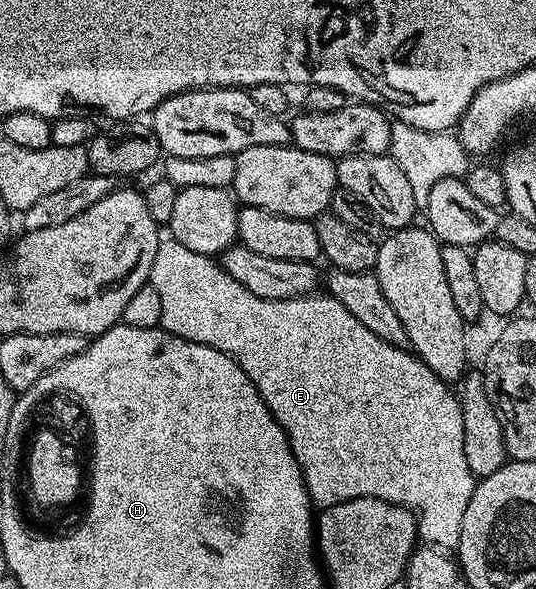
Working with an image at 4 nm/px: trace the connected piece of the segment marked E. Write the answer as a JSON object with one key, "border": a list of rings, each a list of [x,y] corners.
{"border":[[[174,239],[160,240],[157,247],[157,255],[153,255],[153,267],[149,283],[157,290],[157,296],[161,298],[161,328],[167,333],[177,335],[186,341],[201,343],[205,347],[213,347],[225,355],[229,355],[249,375],[253,387],[261,395],[261,399],[269,407],[269,411],[277,419],[277,423],[285,431],[289,447],[299,464],[299,470],[303,476],[303,486],[311,497],[312,506],[328,509],[337,503],[347,502],[354,497],[379,498],[385,502],[405,506],[416,516],[419,536],[428,546],[438,547],[444,551],[458,550],[461,539],[461,519],[465,515],[465,509],[472,498],[477,481],[469,471],[469,465],[465,460],[463,450],[463,424],[461,423],[461,407],[459,398],[453,392],[448,382],[439,380],[425,363],[415,356],[414,352],[398,345],[385,343],[385,339],[377,339],[369,327],[365,327],[337,303],[330,295],[308,295],[294,297],[293,299],[261,299],[253,295],[233,275],[223,270],[222,264],[215,257],[206,257],[197,251],[189,251],[185,243]]]}

